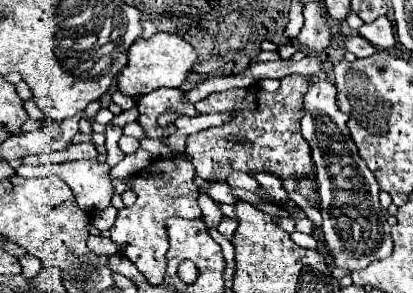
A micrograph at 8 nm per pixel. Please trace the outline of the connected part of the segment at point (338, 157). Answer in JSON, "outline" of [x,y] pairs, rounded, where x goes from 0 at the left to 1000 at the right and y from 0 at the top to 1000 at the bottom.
{"outline":[[[758,253],[753,294],[734,328],[738,396],[729,410],[729,457],[753,498],[763,560],[763,608],[777,669],[782,799],[811,867],[821,915],[879,922],[913,881],[937,881],[952,860],[947,771],[937,765],[937,717],[918,703],[918,628],[903,587],[884,567],[864,526],[835,416],[845,389],[831,389],[811,355],[811,287],[792,259]]]}

